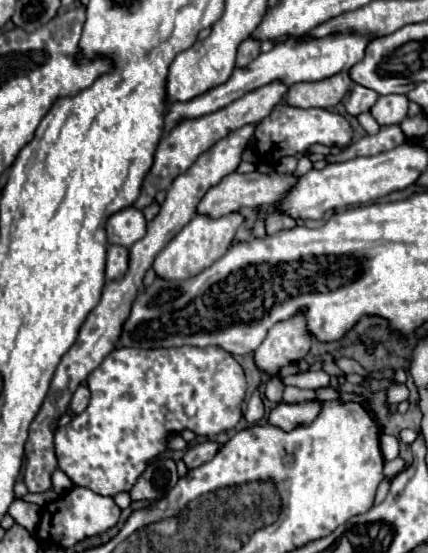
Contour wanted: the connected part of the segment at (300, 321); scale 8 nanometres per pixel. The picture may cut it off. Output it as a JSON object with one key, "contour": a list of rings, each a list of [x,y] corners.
{"contour":[[[300,308],[288,320],[276,322],[264,342],[256,350],[256,364],[270,376],[278,374],[282,366],[302,360],[310,350],[312,334],[306,328],[306,308]]]}

